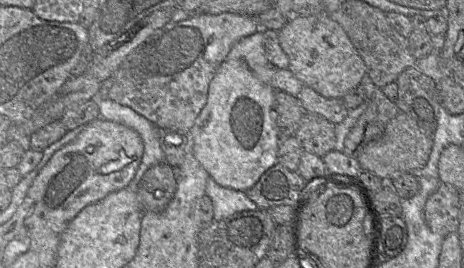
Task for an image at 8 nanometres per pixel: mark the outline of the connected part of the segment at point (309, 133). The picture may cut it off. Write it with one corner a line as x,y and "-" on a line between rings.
305,112
294,136
299,141
303,151
322,158
335,148
334,126
322,116

